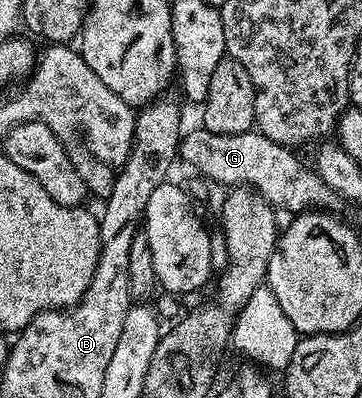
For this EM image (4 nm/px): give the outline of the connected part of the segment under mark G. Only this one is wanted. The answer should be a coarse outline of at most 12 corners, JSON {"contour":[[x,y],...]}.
{"contour":[[251,131],[181,134],[178,157],[286,215],[340,198],[293,148]]}

